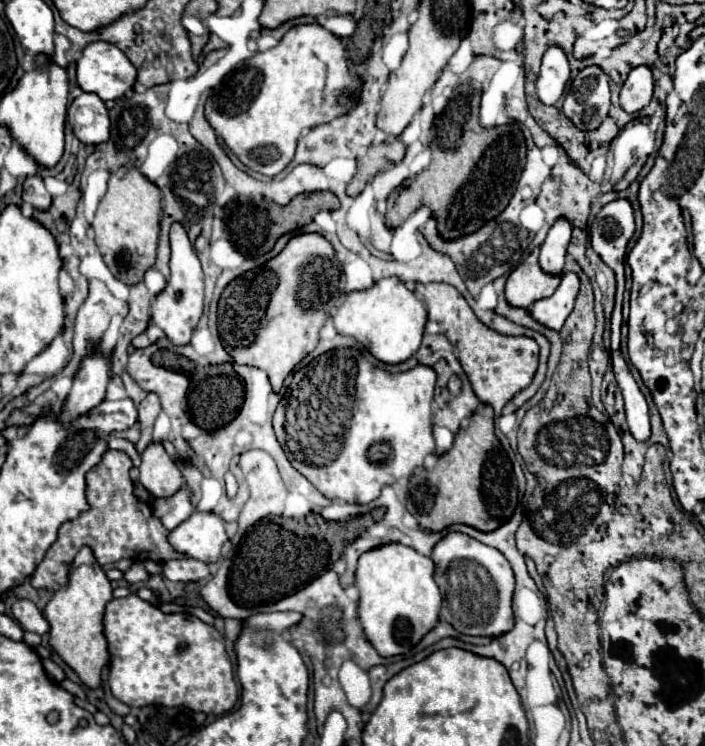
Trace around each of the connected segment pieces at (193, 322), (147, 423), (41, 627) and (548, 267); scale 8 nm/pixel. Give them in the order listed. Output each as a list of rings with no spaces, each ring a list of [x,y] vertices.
[[[171,246],[171,276],[167,286],[155,296],[151,306],[151,320],[175,344],[187,344],[203,314],[203,272],[193,246]]]
[[[147,394],[145,400],[139,404],[139,422],[141,422],[141,438],[137,442],[137,450],[143,452],[143,448],[151,442],[151,430],[155,424],[155,418],[161,410],[161,402],[157,398],[157,394]]]
[[[17,600],[11,606],[11,612],[13,612],[15,620],[23,626],[23,630],[29,630],[35,634],[45,634],[49,630],[47,620],[43,618],[39,608],[31,600]]]
[[[561,216],[555,220],[551,230],[547,232],[545,242],[541,244],[539,264],[547,274],[557,274],[563,270],[569,240],[571,240],[571,222],[565,216]]]

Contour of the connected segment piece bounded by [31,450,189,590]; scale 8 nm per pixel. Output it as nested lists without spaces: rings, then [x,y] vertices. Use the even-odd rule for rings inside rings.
[[[107,450],[103,454],[101,464],[87,474],[87,500],[91,510],[79,514],[75,520],[69,520],[59,528],[57,542],[51,544],[43,562],[37,566],[37,570],[31,576],[33,588],[45,588],[45,590],[61,588],[69,580],[71,562],[83,546],[89,546],[93,550],[93,556],[99,566],[117,562],[121,558],[129,558],[133,562],[143,562],[143,560],[167,562],[167,560],[189,558],[185,554],[177,554],[177,550],[169,546],[169,530],[165,530],[161,520],[153,514],[153,508],[147,502],[143,502],[139,496],[135,496],[129,470],[131,470],[131,458],[125,452]]]

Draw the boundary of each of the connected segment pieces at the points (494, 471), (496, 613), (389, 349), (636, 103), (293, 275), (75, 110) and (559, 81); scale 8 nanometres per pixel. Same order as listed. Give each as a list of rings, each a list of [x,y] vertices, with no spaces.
[[[483,404],[483,412],[475,412],[469,426],[457,432],[451,450],[437,456],[433,470],[417,468],[415,476],[411,474],[405,506],[425,530],[435,532],[457,522],[491,532],[511,518],[517,506],[517,478],[507,452],[495,436],[493,408],[489,404]]]
[[[449,532],[433,552],[435,582],[443,594],[441,616],[459,632],[471,636],[499,636],[513,628],[511,596],[515,588],[513,570],[507,558],[491,546],[469,538],[469,534]]]
[[[391,276],[375,282],[367,290],[345,294],[341,306],[333,314],[333,324],[339,334],[359,340],[377,360],[397,364],[417,352],[425,332],[427,314],[425,304],[415,296],[415,292],[409,290],[397,276]]]
[[[637,66],[629,72],[621,88],[621,108],[629,114],[641,110],[653,96],[653,72],[649,66]]]
[[[317,232],[293,236],[285,248],[265,266],[253,268],[231,280],[219,298],[219,336],[225,350],[237,364],[249,364],[267,370],[273,390],[279,392],[287,374],[317,346],[319,330],[331,314],[335,300],[345,290],[343,264],[335,258],[331,242]]]
[[[83,92],[67,110],[73,134],[83,144],[101,144],[109,138],[109,112],[97,94]]]
[[[551,44],[543,56],[541,72],[537,78],[537,96],[543,104],[557,104],[563,96],[565,84],[569,80],[569,60],[561,46]]]

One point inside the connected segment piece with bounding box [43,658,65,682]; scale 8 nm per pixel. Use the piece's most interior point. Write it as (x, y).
(55, 673)

